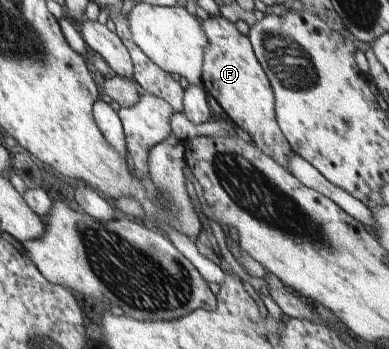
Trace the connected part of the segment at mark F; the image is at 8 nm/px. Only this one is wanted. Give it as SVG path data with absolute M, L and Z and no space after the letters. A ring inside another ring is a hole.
M211 16L202 24L209 37L209 49L205 49L203 88L224 109L232 123L243 128L251 137L251 145L268 154L280 166L288 169L294 155L288 139L284 136L276 117L275 91L265 73L264 66L256 57L252 42L244 36L234 23L226 18Z

